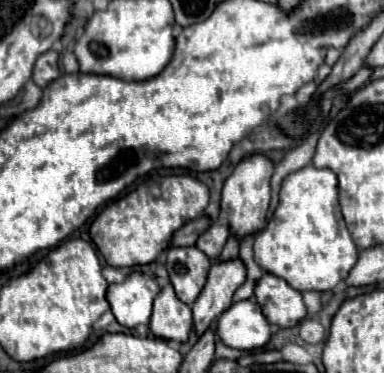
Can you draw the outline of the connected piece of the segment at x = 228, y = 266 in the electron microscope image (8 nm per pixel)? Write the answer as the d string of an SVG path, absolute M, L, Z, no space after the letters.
M241 260L213 264L207 276L207 284L199 298L193 302L193 332L201 336L209 324L219 318L233 304L233 292L245 282L245 266Z

